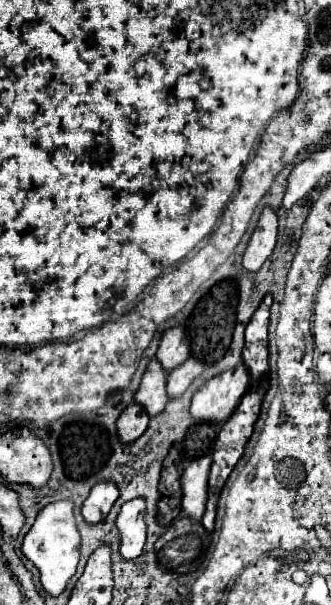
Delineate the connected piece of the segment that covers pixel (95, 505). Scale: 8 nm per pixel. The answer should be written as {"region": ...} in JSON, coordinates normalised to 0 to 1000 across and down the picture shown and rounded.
{"region":[[[299,795],[275,808],[269,821],[251,831],[257,861],[263,864],[311,861],[329,851],[329,845],[341,838],[341,831],[353,828],[353,821],[360,821],[360,808],[353,808],[353,802],[341,802],[341,795]]]}

